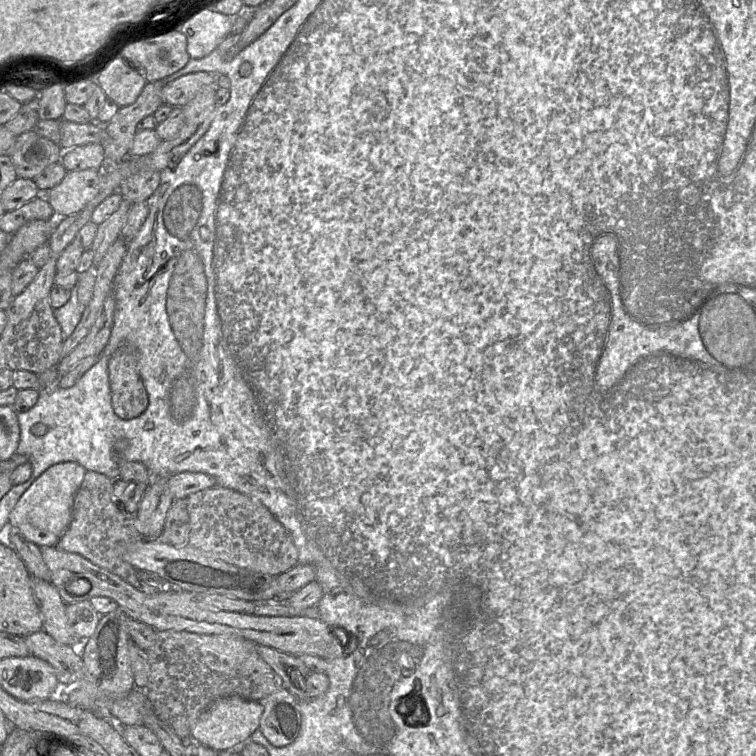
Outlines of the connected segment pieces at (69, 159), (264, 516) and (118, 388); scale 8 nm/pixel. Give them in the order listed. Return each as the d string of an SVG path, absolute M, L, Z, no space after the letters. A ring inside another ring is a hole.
M99 143L76 146L64 150L61 162L67 171L103 170L106 167L105 151Z
M215 486L189 495L188 546L229 564L277 577L298 564L298 550L285 527L261 503L229 488Z
M122 341L109 365L112 403L121 418L136 417L148 406L148 397L136 369L134 342Z

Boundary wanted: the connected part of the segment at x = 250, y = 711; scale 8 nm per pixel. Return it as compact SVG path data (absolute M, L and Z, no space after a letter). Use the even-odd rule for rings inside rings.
M237 696L214 701L197 719L191 730L191 739L214 751L237 750L259 728L263 706L259 701L245 700Z

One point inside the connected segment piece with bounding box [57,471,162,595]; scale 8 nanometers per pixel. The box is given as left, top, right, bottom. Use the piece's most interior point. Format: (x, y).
(100, 530)

